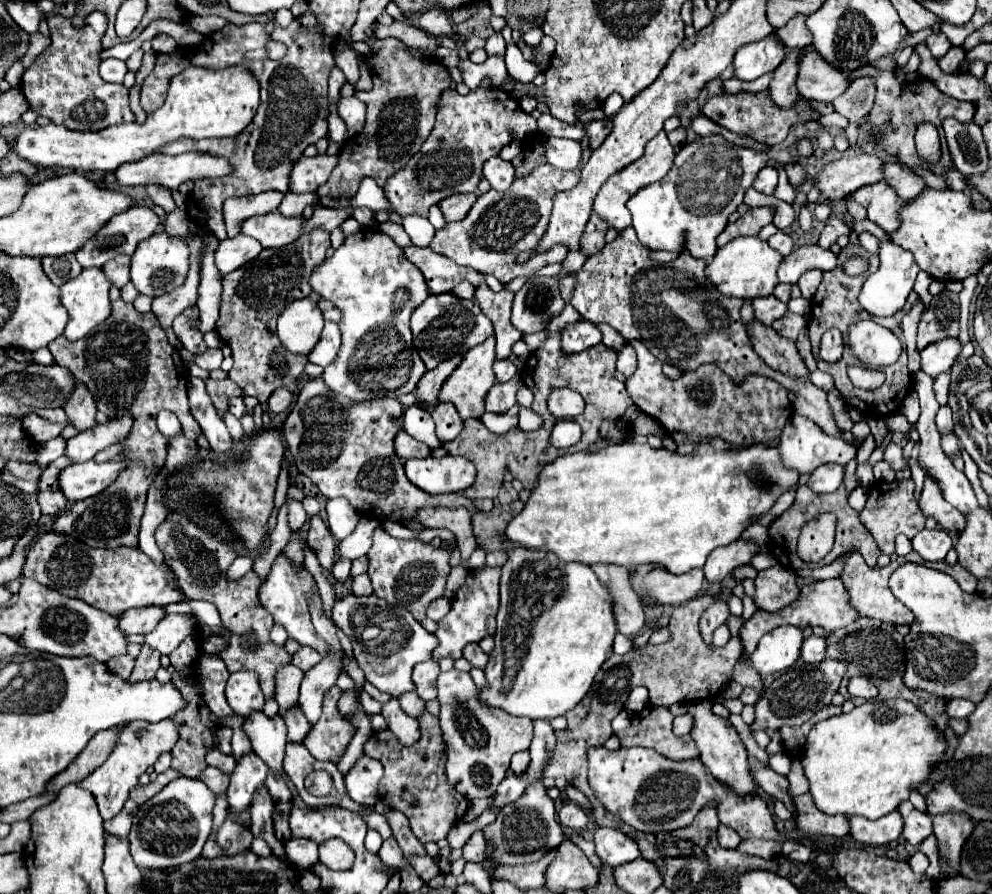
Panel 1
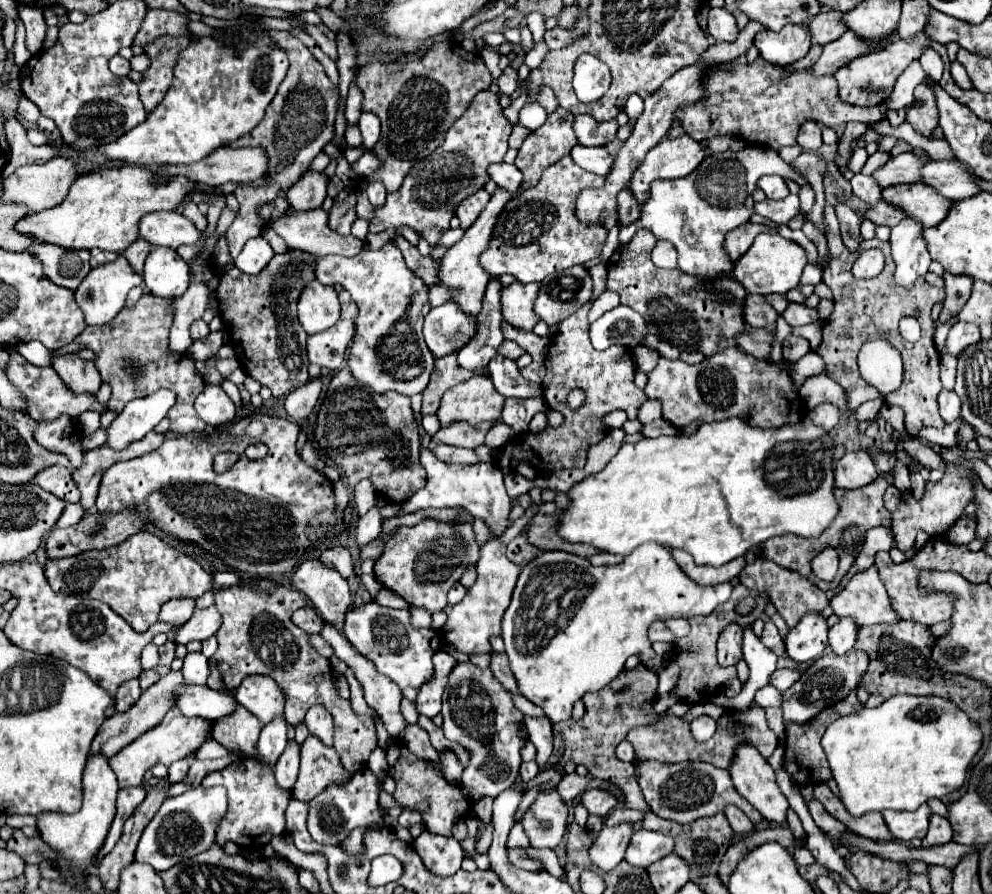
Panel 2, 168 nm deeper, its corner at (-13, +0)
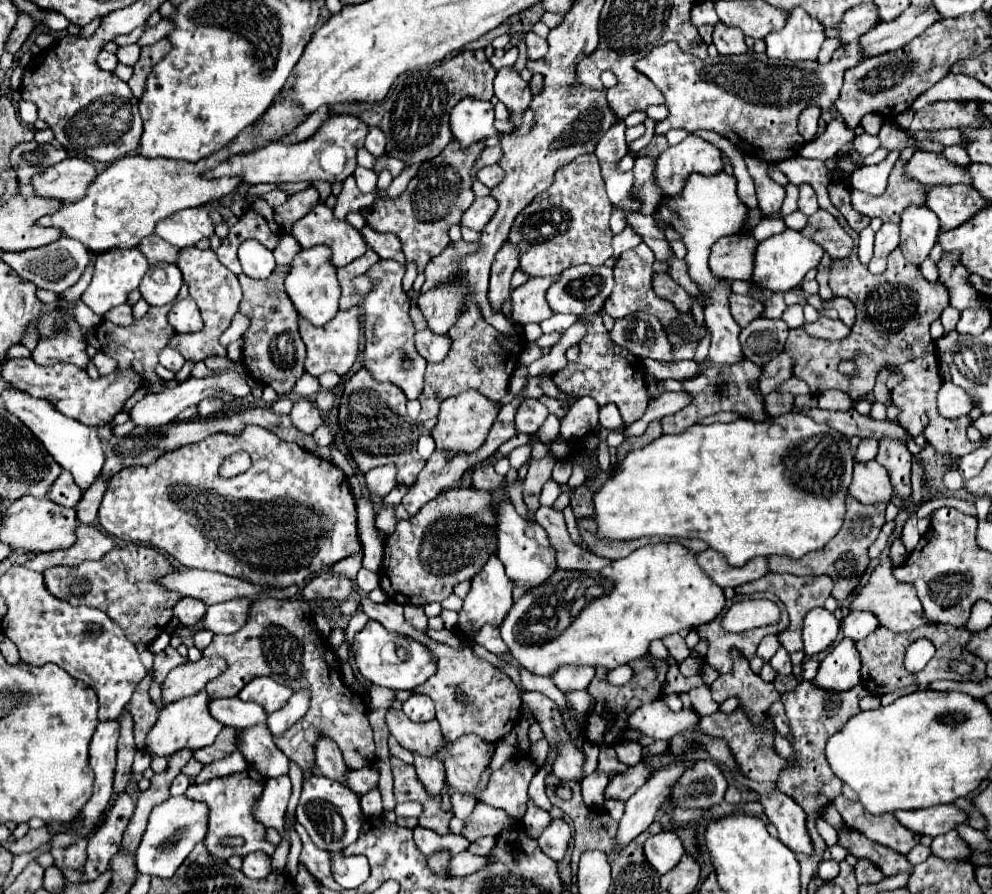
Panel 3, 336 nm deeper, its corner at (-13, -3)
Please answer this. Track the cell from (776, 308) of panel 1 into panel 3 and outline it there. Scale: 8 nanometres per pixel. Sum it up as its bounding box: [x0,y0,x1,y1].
[804,317,850,341]

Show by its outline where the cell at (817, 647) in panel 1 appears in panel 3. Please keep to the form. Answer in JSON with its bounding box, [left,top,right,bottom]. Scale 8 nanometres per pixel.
[842,611,880,641]

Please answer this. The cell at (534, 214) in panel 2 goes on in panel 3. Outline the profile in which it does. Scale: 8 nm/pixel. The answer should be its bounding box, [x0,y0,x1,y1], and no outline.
[508,153,614,277]

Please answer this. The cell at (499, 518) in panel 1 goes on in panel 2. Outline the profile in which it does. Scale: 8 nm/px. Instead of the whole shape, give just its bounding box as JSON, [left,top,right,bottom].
[524,502,598,558]

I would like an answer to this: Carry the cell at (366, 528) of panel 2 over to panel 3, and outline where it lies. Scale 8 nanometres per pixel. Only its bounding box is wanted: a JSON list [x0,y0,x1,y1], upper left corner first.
[382,485,410,507]

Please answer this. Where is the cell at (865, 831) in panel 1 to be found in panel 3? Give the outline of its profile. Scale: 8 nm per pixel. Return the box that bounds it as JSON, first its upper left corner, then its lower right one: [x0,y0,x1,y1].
[894,805,968,835]

